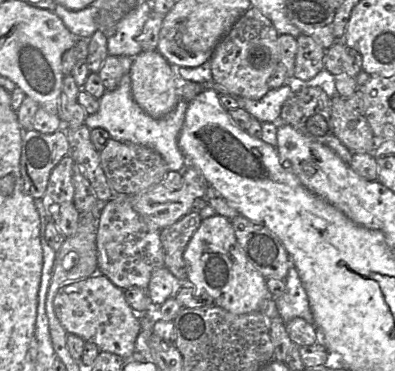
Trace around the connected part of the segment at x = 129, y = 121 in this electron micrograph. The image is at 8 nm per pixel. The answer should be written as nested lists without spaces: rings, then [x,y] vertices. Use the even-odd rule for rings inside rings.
[[[118,56],[123,67],[123,76],[118,87],[106,91],[99,99],[99,109],[96,113],[86,116],[84,124],[90,128],[103,128],[111,138],[120,142],[131,142],[156,150],[165,160],[168,170],[180,171],[184,167],[185,156],[178,146],[178,137],[182,129],[188,103],[180,100],[174,111],[166,116],[155,119],[144,112],[134,101],[131,89],[130,70],[133,57]]]

